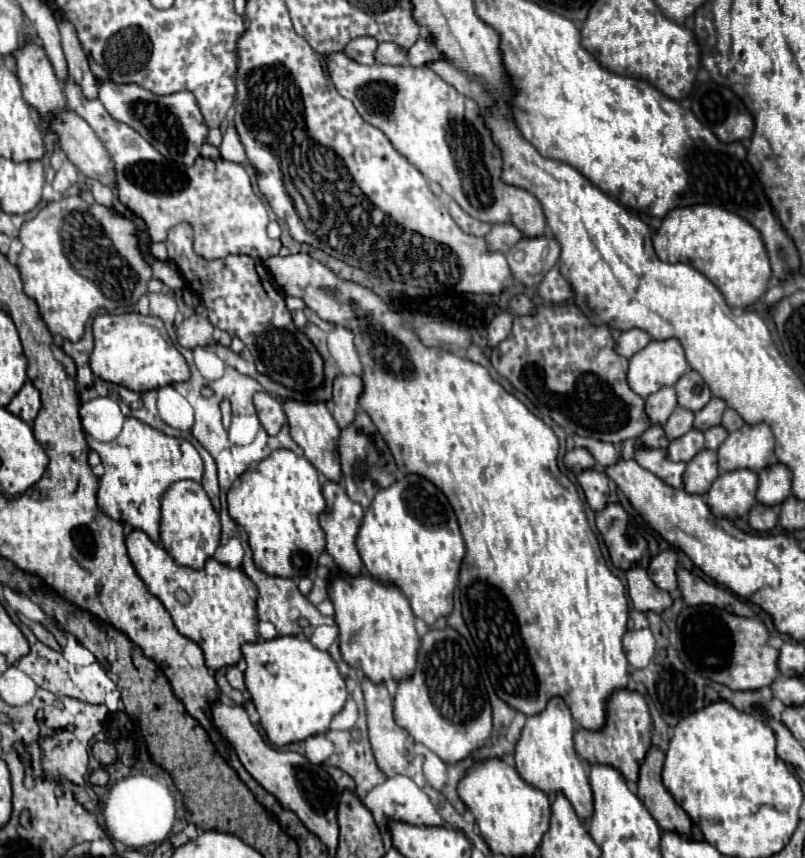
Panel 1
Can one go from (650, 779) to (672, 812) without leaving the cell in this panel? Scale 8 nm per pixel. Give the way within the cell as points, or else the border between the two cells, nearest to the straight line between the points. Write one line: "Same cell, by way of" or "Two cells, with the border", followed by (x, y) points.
Same cell, by way of (660, 796)

